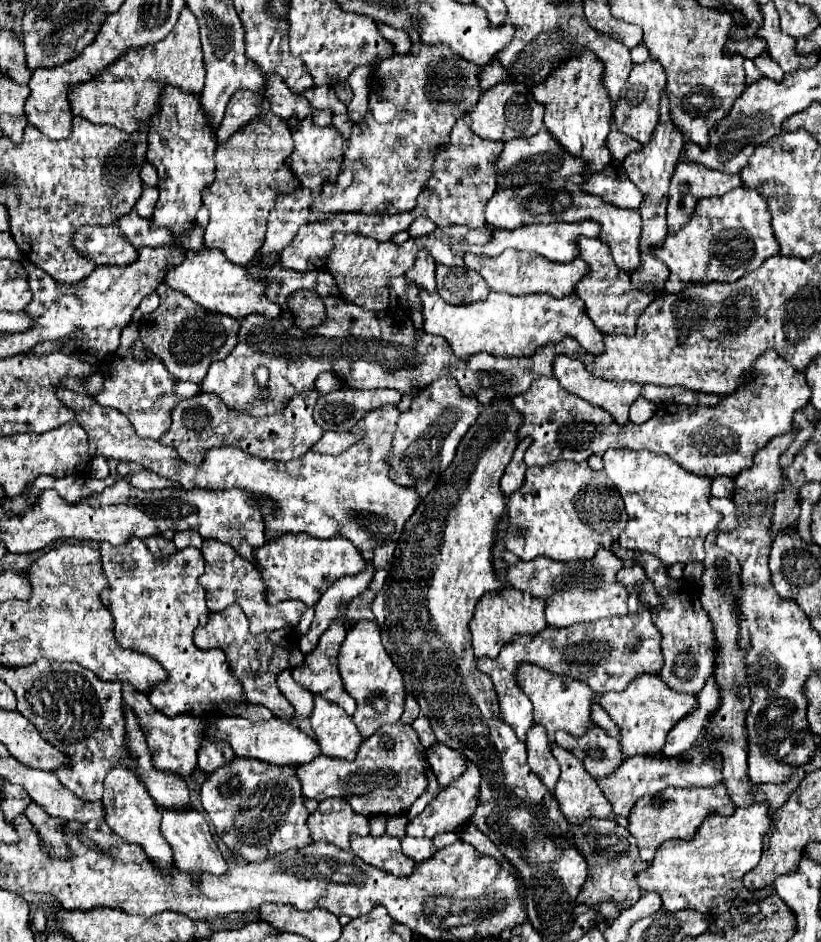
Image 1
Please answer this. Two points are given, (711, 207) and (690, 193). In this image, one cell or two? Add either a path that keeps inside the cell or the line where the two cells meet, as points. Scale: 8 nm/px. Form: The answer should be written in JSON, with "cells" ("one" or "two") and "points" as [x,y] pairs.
{"cells":"two","points":[[668,232],[677,231],[683,224],[689,221],[699,200],[706,197],[723,196],[723,194],[727,194],[727,192],[740,187]]}

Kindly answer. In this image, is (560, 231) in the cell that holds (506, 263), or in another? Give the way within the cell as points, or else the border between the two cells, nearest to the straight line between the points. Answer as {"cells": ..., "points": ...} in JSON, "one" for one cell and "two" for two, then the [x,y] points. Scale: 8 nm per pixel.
{"cells":"two","points":[[497,256],[500,256],[508,249],[513,249],[528,252],[532,255],[544,256],[547,260],[552,260],[553,262],[572,262],[578,257]]}

